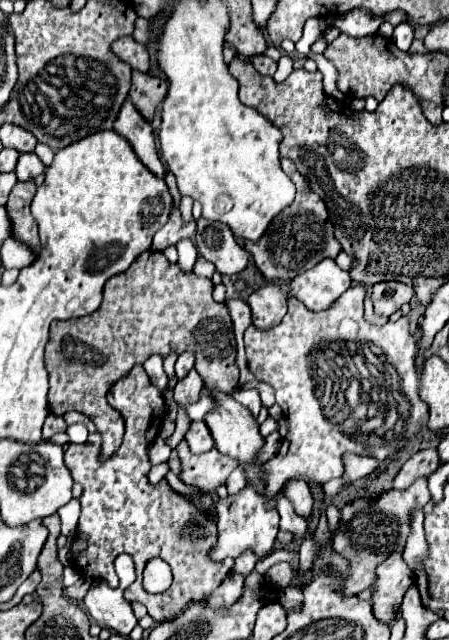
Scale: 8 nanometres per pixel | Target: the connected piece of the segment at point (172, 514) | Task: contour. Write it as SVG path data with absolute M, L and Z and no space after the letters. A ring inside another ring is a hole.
M134 366L126 378L118 380L108 392L108 404L116 408L124 422L126 434L118 452L108 460L99 462L101 440L99 433L90 432L84 444L68 444L64 454L66 466L76 482L84 486L80 496L82 514L78 522L78 532L86 538L86 550L78 552L74 558L74 568L78 574L88 578L106 580L110 588L118 588L118 578L114 572L114 558L128 552L136 564L136 582L124 590L128 602L142 602L148 614L156 622L172 620L188 604L202 604L210 594L222 584L222 580L232 572L234 558L216 562L210 558L218 542L216 522L202 512L192 498L178 494L170 484L160 480L158 484L148 482L150 440L156 438L158 426L164 418L164 398L162 392L150 382L150 376L142 366ZM160 406L160 412L156 410ZM152 556L160 556L172 568L174 582L162 594L148 594L142 590L142 570Z

